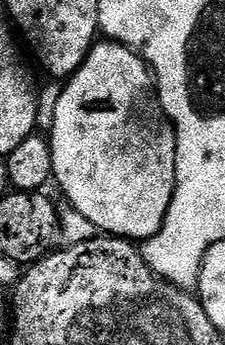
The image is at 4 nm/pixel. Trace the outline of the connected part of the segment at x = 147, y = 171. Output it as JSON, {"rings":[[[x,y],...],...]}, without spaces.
{"rings":[[[100,39],[88,52],[88,58],[82,63],[82,67],[78,67],[78,71],[67,78],[61,91],[61,97],[58,99],[57,110],[54,111],[53,127],[50,130],[52,175],[55,184],[60,184],[60,189],[64,192],[65,199],[68,200],[67,204],[88,219],[93,230],[110,237],[123,237],[133,243],[143,243],[160,230],[176,190],[176,131],[171,124],[164,123],[160,133],[148,133],[148,128],[152,125],[152,105],[154,109],[154,78],[148,67],[148,62],[141,54],[135,53],[130,47],[123,45],[121,41]]]}

